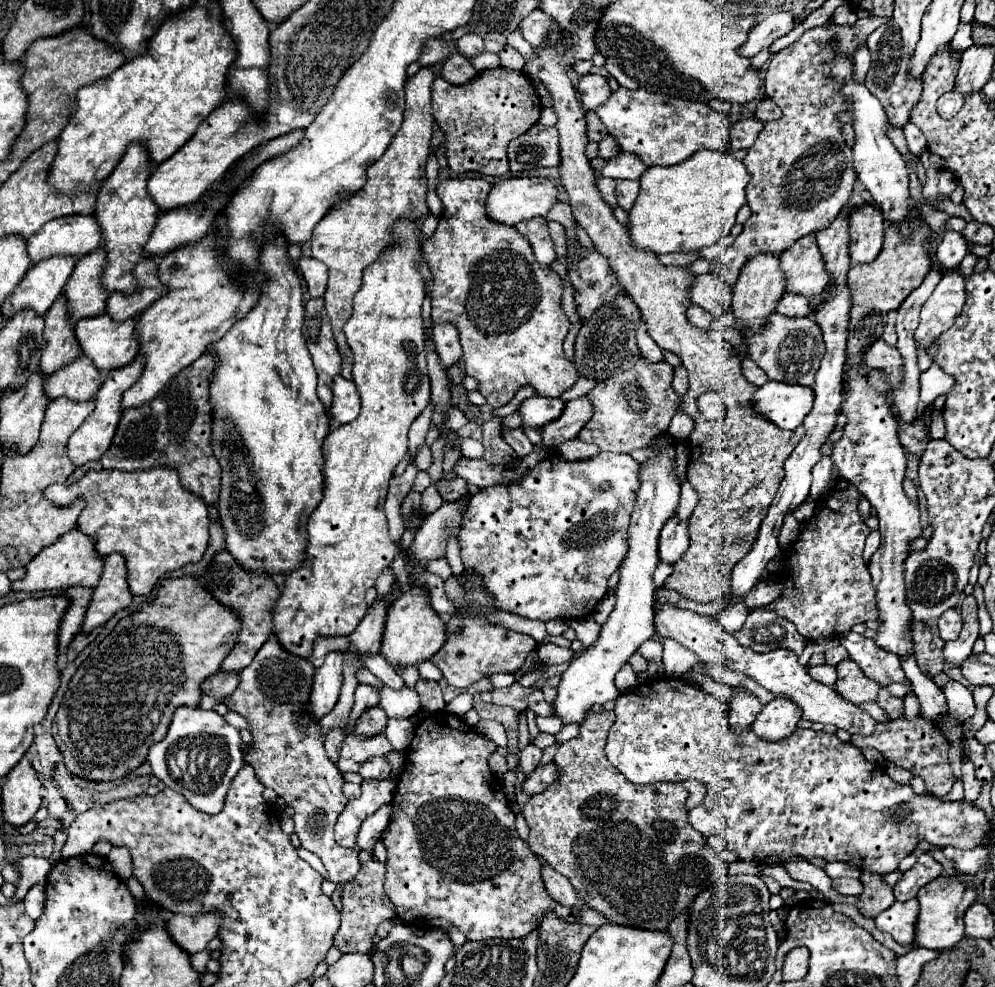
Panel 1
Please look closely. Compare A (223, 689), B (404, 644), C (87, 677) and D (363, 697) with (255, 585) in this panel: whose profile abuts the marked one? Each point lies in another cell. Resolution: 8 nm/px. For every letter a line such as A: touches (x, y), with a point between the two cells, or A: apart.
A: touches (228, 671)
B: apart
C: touches (230, 610)
D: apart

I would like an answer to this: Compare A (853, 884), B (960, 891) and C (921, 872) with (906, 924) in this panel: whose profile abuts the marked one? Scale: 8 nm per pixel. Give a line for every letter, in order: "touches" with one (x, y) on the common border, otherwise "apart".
A: apart
B: touches (916, 920)
C: touches (907, 900)

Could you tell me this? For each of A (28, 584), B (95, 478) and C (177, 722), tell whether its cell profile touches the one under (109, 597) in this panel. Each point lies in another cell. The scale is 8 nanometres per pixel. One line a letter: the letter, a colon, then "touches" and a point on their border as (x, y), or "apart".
A: touches (101, 573)
B: touches (126, 569)
C: apart

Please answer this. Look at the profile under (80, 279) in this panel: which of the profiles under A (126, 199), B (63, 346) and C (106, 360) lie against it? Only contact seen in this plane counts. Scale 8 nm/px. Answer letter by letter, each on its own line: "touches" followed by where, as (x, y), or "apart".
A: touches (104, 269)
B: touches (68, 310)
C: touches (89, 317)

